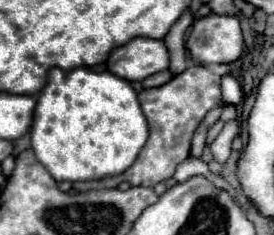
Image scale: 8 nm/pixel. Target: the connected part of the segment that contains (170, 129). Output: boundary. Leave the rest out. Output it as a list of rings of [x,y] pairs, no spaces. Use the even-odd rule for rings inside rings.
[[[188,60],[186,72],[174,76],[170,82],[158,88],[142,90],[138,94],[142,112],[150,126],[150,138],[142,152],[138,154],[134,166],[130,166],[124,174],[118,174],[114,178],[104,180],[90,180],[90,182],[74,182],[72,188],[76,192],[88,192],[88,190],[104,190],[104,188],[116,188],[120,182],[130,182],[132,186],[148,186],[154,188],[156,184],[168,180],[174,176],[176,166],[184,162],[190,156],[190,142],[204,120],[206,112],[220,104],[220,76],[212,74],[204,64]]]

